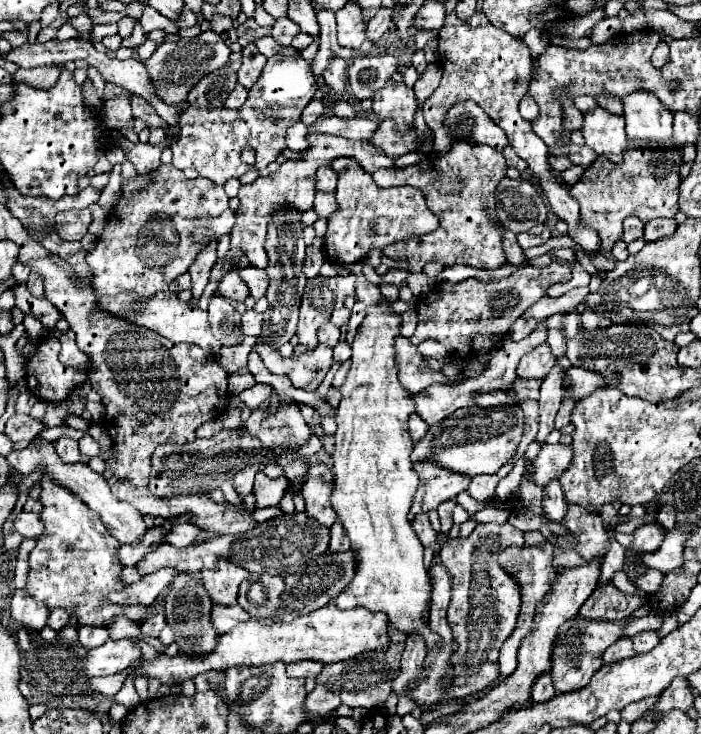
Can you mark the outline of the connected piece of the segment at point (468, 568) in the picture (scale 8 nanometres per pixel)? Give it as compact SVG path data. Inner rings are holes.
M478 523L478 527L460 539L448 539L438 557L440 563L452 577L452 599L448 605L448 625L452 629L454 641L458 649L450 657L452 665L452 683L444 693L444 699L460 699L474 695L486 687L490 687L500 671L498 671L498 653L502 643L514 631L518 609L520 609L520 593L514 579L498 565L498 553L510 545L524 545L522 531L512 527L510 523Z

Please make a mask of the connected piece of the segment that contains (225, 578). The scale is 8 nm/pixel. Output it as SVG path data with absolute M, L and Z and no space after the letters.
M218 559L216 569L202 569L202 583L210 593L214 605L234 605L238 597L238 585L248 579L250 573L228 559Z

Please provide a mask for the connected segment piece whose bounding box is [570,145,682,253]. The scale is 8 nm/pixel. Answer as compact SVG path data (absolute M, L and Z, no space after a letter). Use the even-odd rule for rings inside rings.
M626 149L624 161L614 165L598 157L580 177L576 185L570 187L570 195L580 203L582 221L598 229L602 239L602 253L610 253L612 245L622 239L622 221L628 215L638 215L644 223L656 217L674 217L678 213L678 193L680 193L680 161L682 151L674 149L654 149L638 151Z

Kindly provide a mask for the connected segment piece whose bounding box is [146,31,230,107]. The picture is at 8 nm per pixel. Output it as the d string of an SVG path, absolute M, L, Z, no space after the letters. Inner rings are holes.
M206 31L194 39L178 39L172 43L160 43L154 55L146 61L146 69L154 81L154 87L158 89L158 95L168 105L180 107L182 103L186 103L186 95L190 87L198 83L204 75L226 65L228 55L230 55L230 47L224 43L224 39L214 31Z

